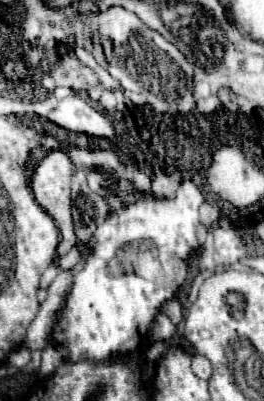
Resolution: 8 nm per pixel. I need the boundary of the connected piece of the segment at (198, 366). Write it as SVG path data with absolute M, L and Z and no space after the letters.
M195 354L195 356L193 356L193 362L191 362L191 368L193 368L193 372L195 372L199 378L209 380L209 376L211 376L211 362L209 362L207 358Z

